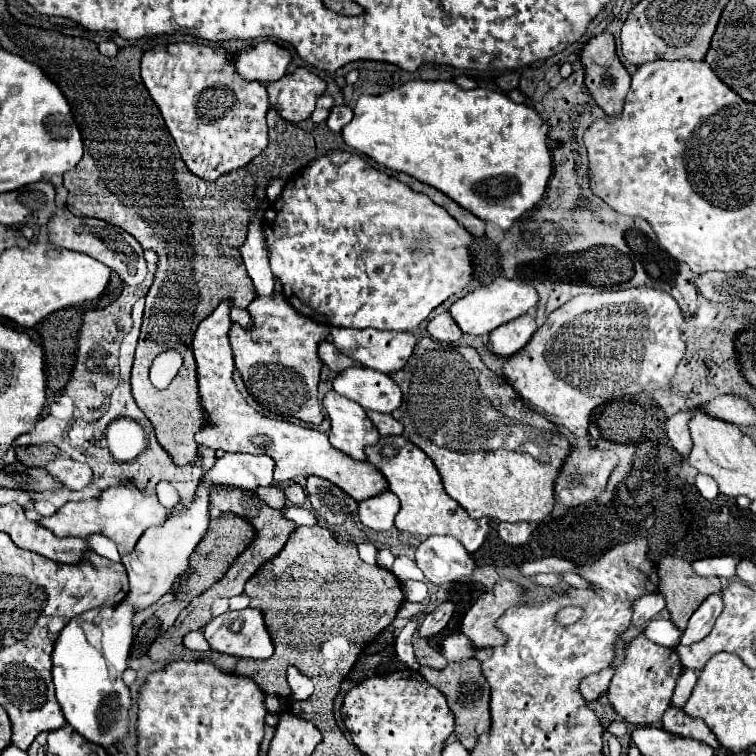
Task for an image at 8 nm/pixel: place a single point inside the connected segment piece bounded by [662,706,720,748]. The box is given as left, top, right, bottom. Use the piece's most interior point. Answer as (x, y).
(675, 721)

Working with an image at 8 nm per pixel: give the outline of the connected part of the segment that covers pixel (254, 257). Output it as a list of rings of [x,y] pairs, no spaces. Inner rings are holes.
[[[258,208],[256,216],[250,220],[248,240],[240,248],[240,254],[244,258],[248,276],[254,282],[256,294],[270,296],[274,292],[274,274],[270,272],[270,264],[268,264],[266,240],[264,240],[264,230],[262,230],[262,216],[264,216],[264,208]]]

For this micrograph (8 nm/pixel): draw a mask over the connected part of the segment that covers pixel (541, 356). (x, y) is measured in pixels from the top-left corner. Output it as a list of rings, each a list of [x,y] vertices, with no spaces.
[[[628,288],[618,292],[582,294],[562,304],[558,310],[554,310],[546,318],[546,322],[534,332],[526,348],[522,352],[516,352],[516,356],[510,356],[508,360],[504,360],[502,364],[504,378],[522,396],[524,404],[530,410],[546,416],[554,424],[568,428],[578,438],[578,444],[572,448],[572,454],[564,462],[564,468],[556,480],[556,502],[564,506],[574,506],[580,496],[584,498],[584,492],[586,496],[590,492],[590,498],[594,492],[594,498],[596,498],[596,494],[606,488],[608,476],[618,464],[618,458],[614,452],[602,452],[588,442],[590,414],[598,404],[614,396],[642,394],[642,392],[664,388],[672,380],[676,366],[686,352],[686,344],[680,332],[682,322],[684,322],[684,316],[678,302],[664,290]]]

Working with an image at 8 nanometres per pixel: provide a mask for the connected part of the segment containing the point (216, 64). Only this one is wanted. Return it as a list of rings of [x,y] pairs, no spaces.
[[[178,42],[168,46],[156,46],[142,56],[142,80],[160,108],[168,132],[178,144],[180,156],[188,170],[202,180],[216,180],[224,172],[246,166],[254,156],[266,148],[268,124],[266,112],[270,108],[268,92],[262,82],[242,80],[234,66],[228,64],[230,56],[222,48],[212,48],[206,44]]]

